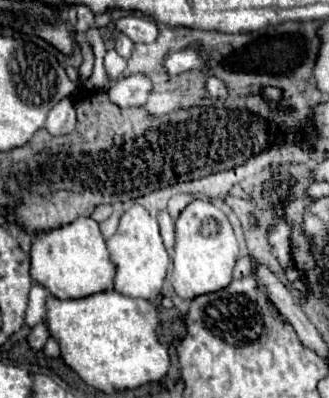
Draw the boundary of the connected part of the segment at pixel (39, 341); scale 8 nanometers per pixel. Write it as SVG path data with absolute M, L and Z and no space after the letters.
M41 322L41 324L37 324L37 326L31 328L31 332L29 332L29 336L27 336L27 342L29 342L29 346L31 346L33 350L41 350L41 348L45 346L47 338L49 338L49 330L47 330L47 326Z

